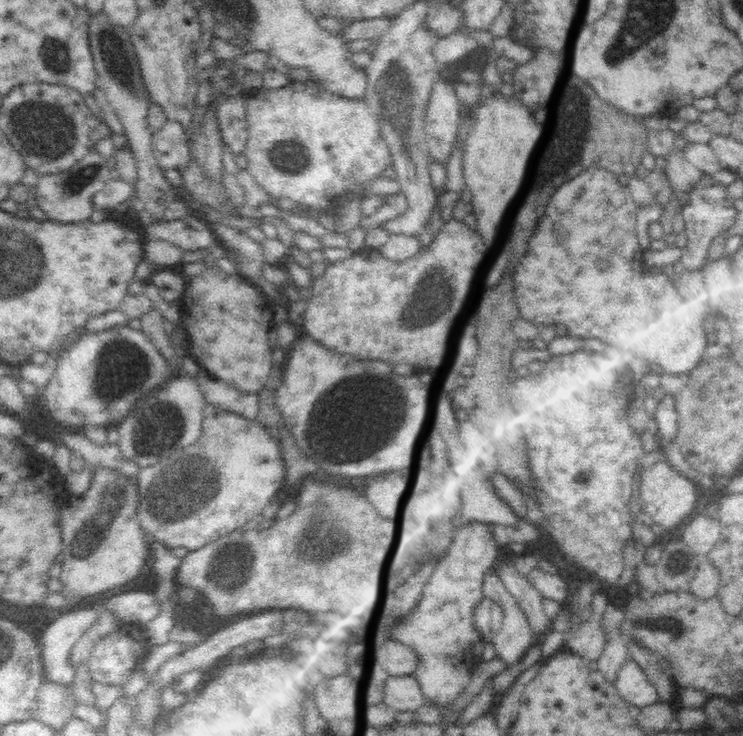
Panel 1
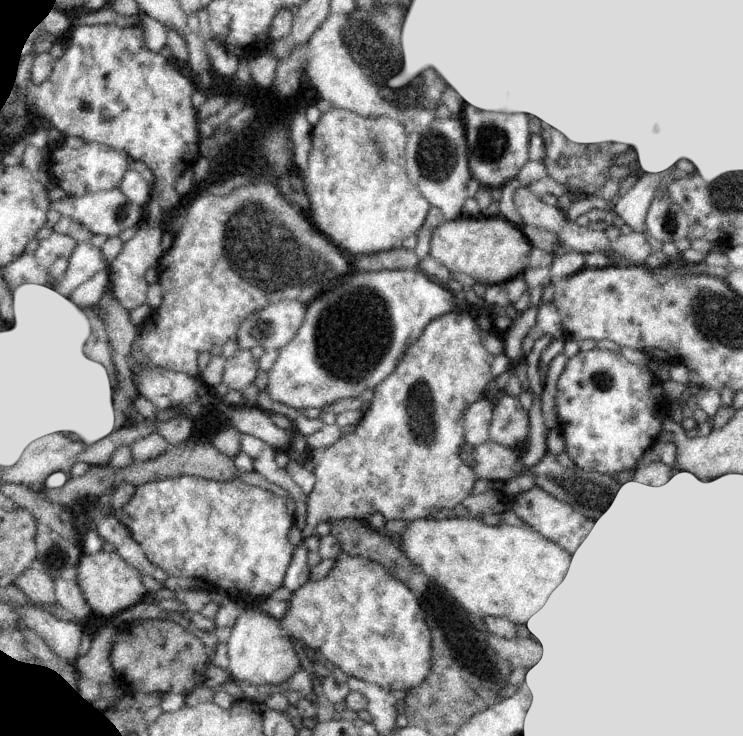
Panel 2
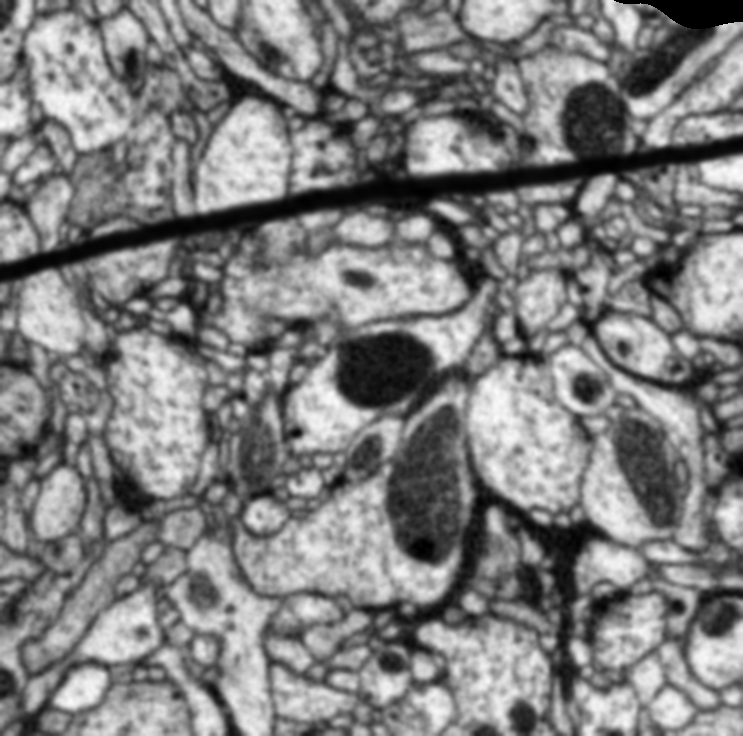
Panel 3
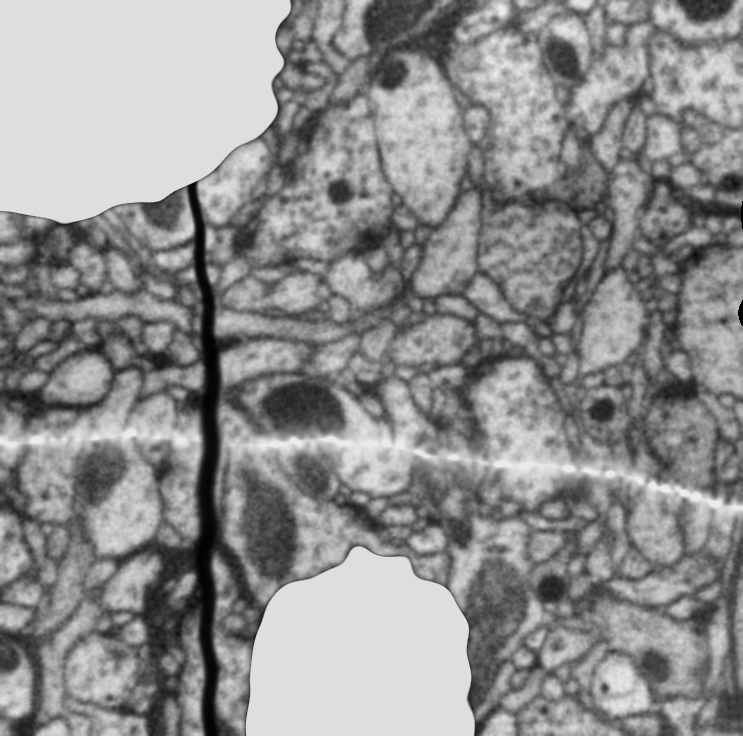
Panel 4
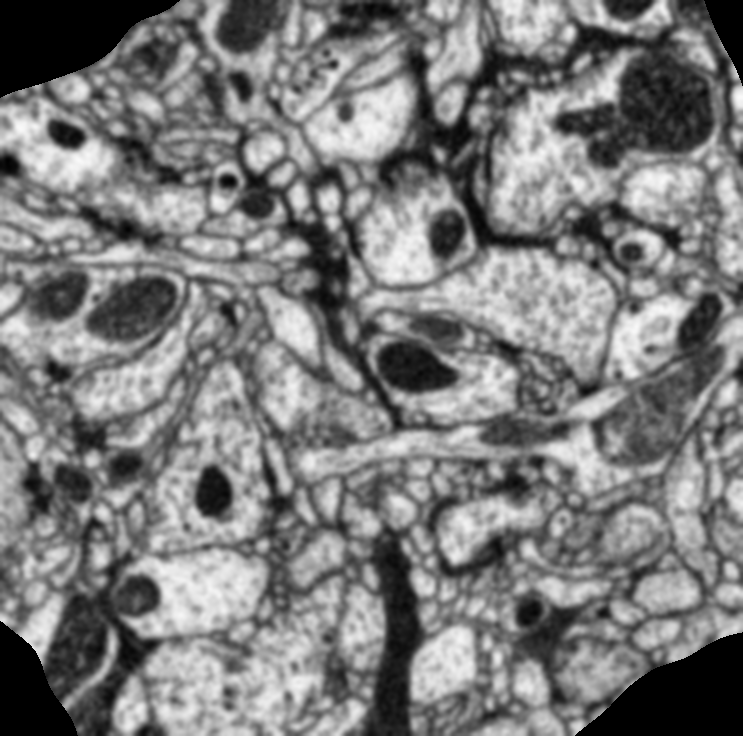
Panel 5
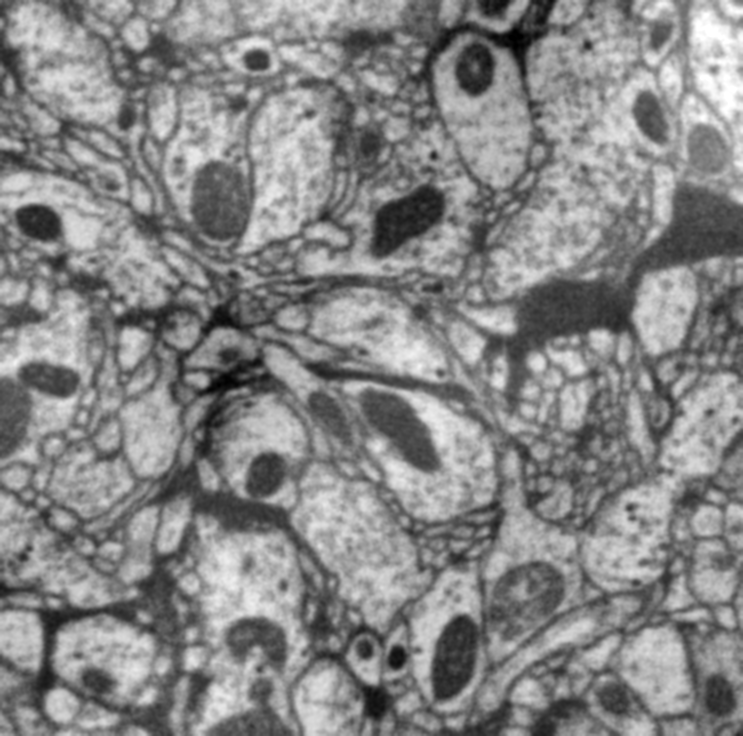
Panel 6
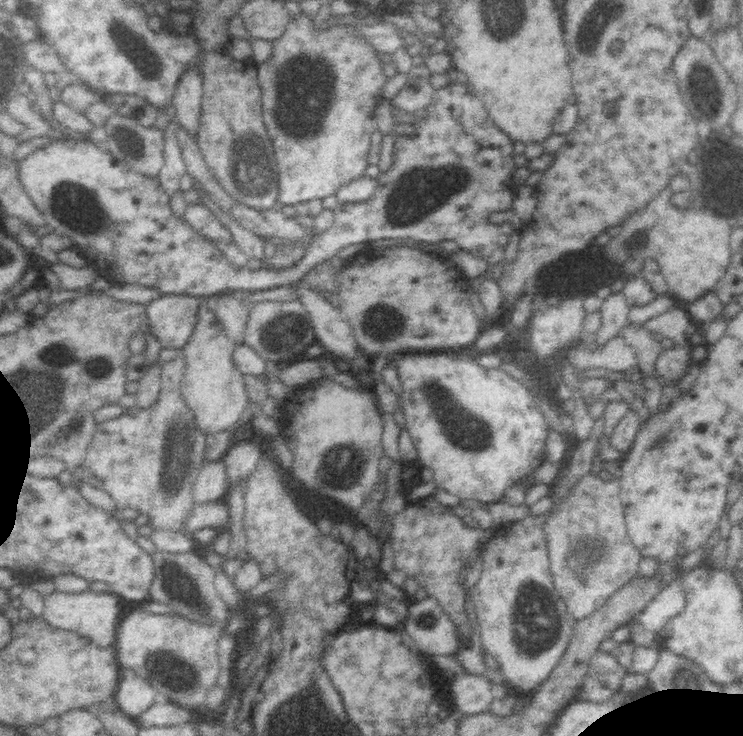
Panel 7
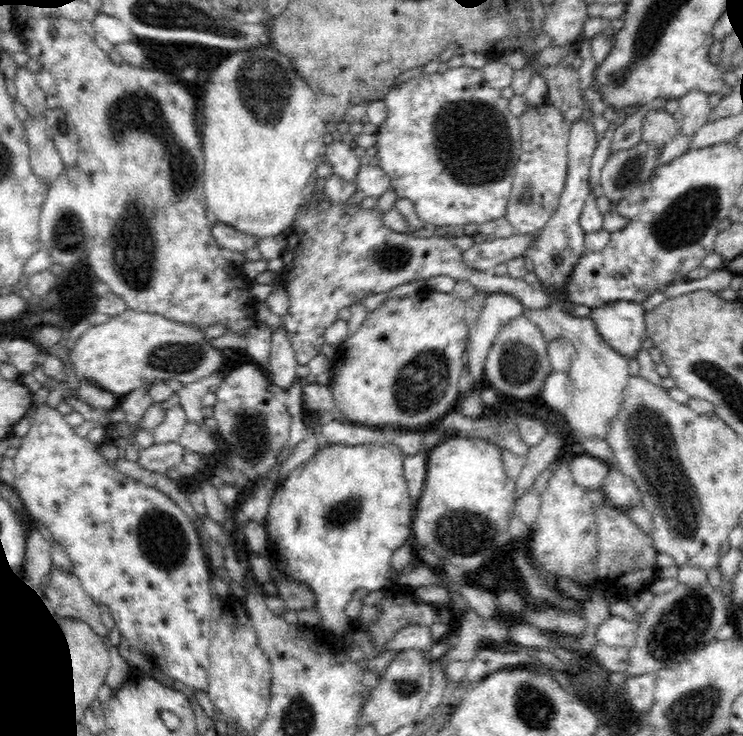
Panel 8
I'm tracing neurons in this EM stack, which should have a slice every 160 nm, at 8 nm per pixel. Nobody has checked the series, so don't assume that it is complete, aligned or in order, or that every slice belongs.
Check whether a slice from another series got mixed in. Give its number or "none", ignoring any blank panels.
none

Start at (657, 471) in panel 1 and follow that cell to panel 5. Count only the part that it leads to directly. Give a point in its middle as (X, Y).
(664, 594)

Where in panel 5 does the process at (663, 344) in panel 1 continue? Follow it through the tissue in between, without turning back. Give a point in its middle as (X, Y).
(445, 664)

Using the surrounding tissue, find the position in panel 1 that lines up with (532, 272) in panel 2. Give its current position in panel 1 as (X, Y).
(227, 269)

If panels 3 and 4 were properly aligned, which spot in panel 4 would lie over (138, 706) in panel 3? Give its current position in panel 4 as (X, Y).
(558, 712)

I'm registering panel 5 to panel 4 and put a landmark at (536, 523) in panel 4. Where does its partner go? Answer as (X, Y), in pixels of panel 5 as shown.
(588, 492)

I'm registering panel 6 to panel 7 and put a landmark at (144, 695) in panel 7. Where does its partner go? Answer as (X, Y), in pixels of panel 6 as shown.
(75, 706)

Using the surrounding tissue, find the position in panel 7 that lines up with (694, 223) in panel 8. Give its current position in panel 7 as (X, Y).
(82, 226)

